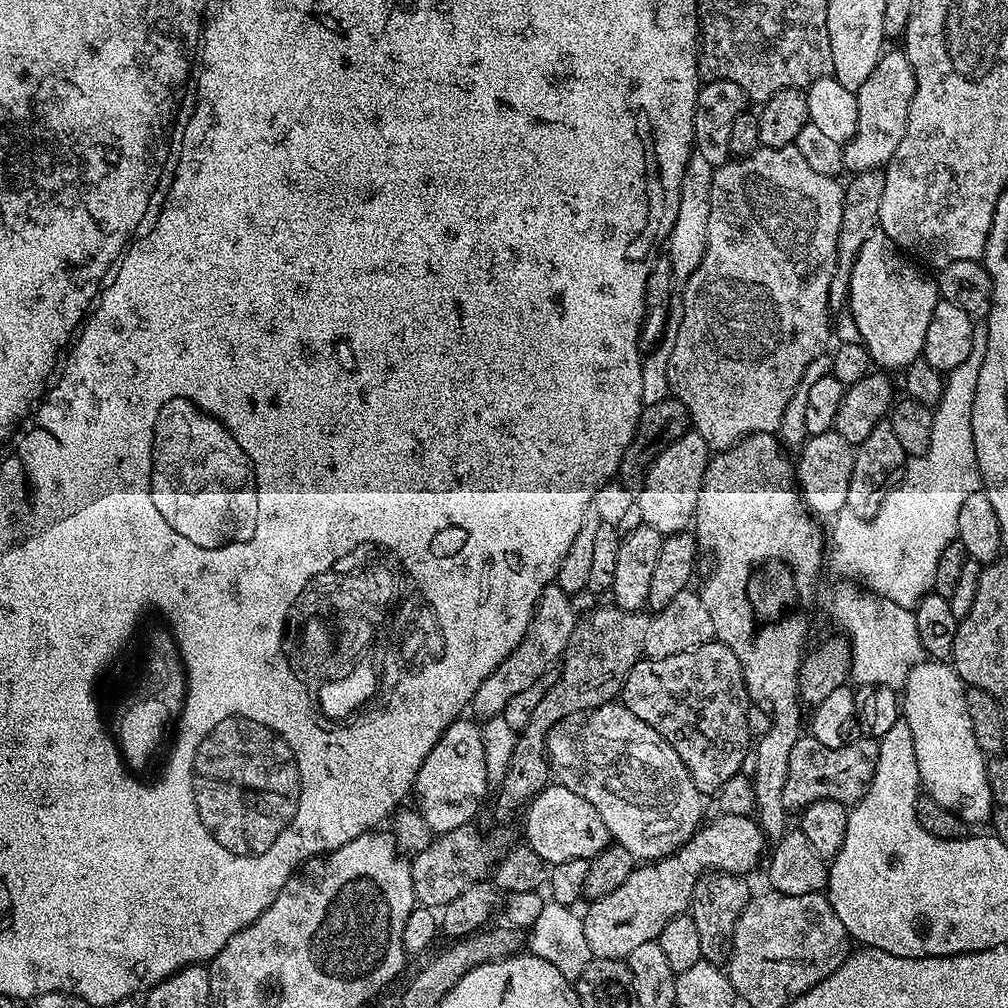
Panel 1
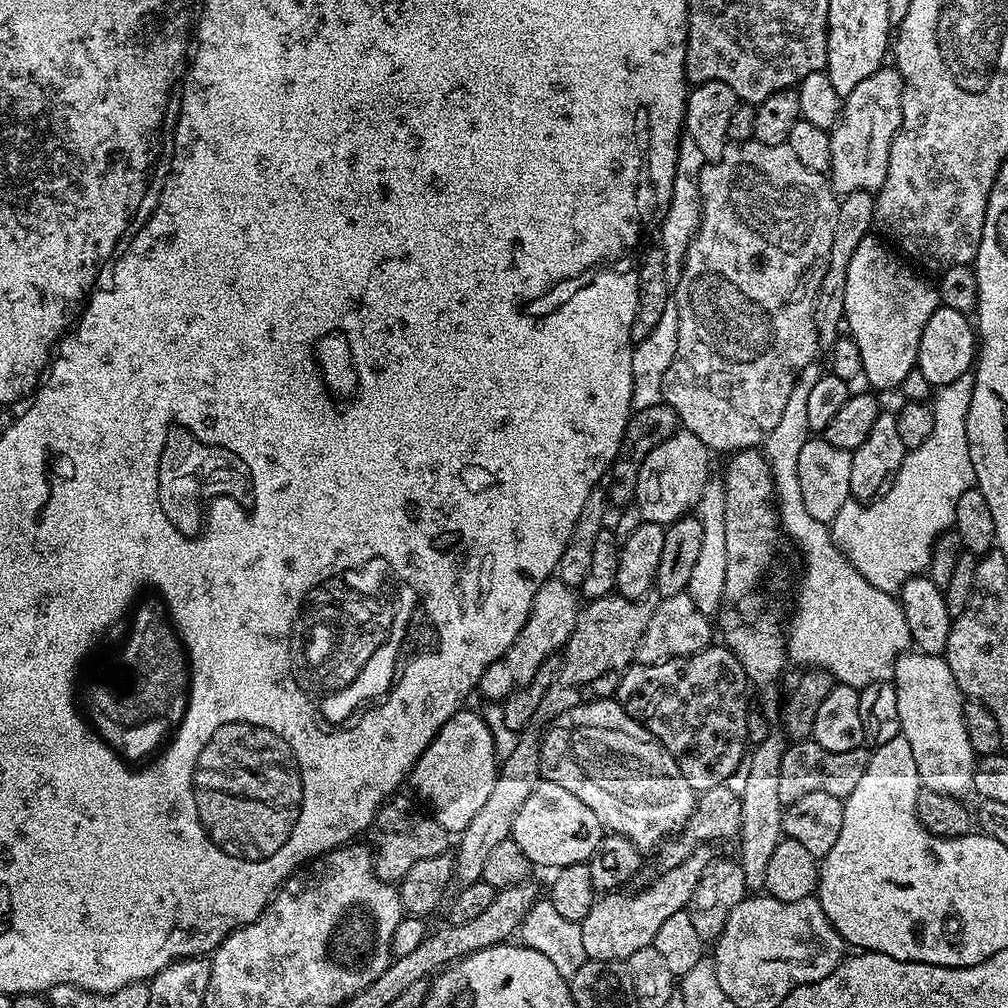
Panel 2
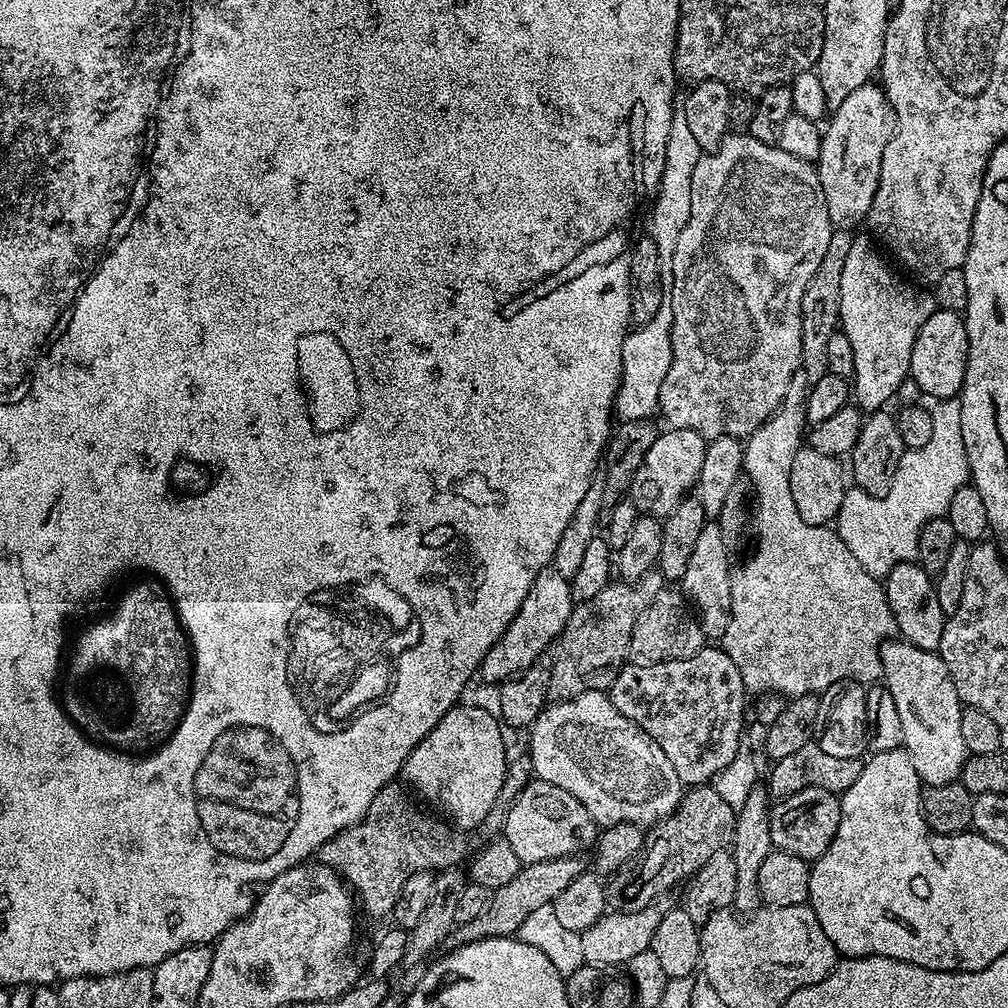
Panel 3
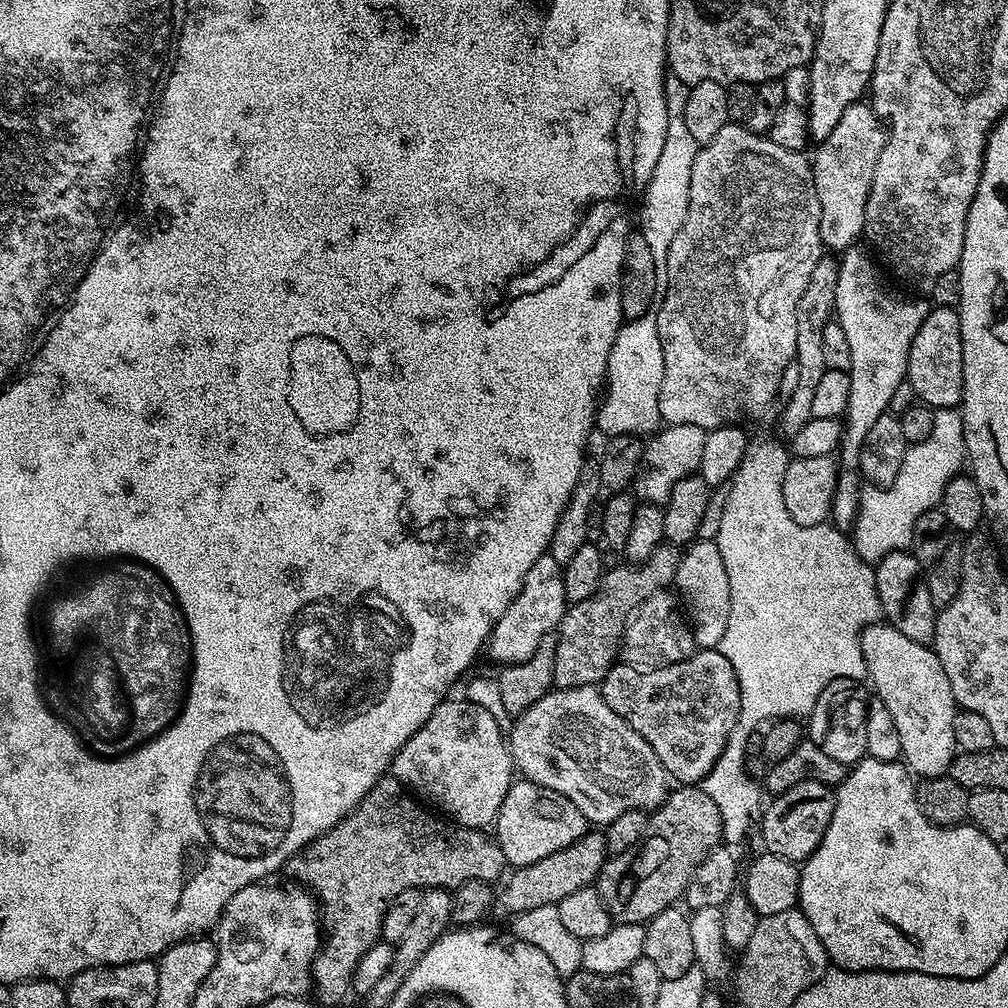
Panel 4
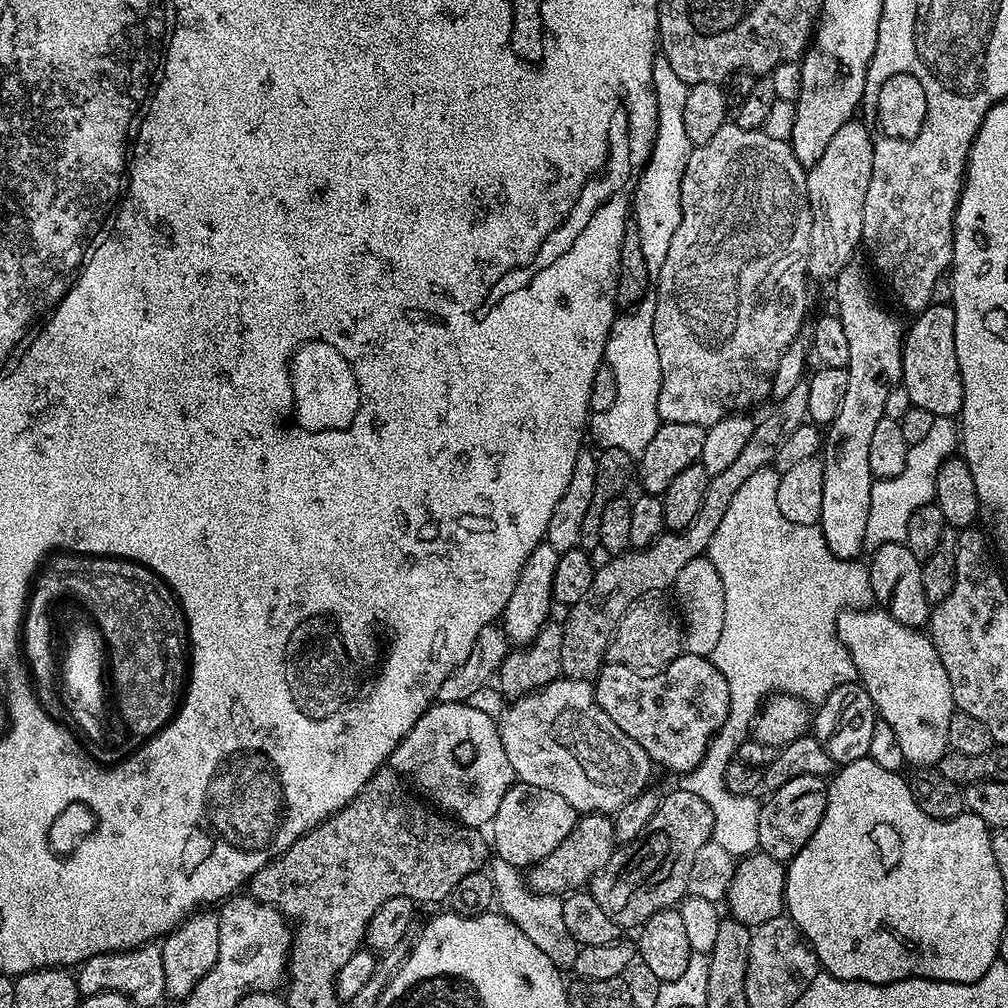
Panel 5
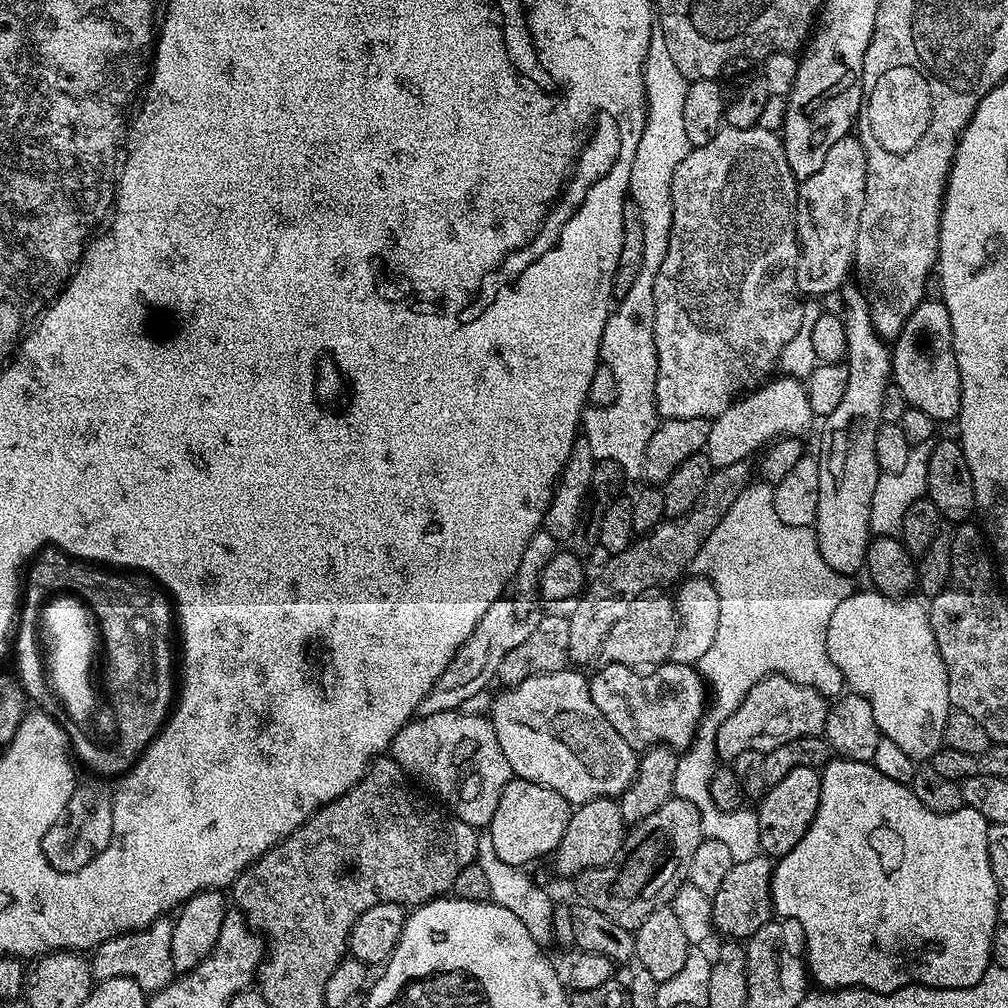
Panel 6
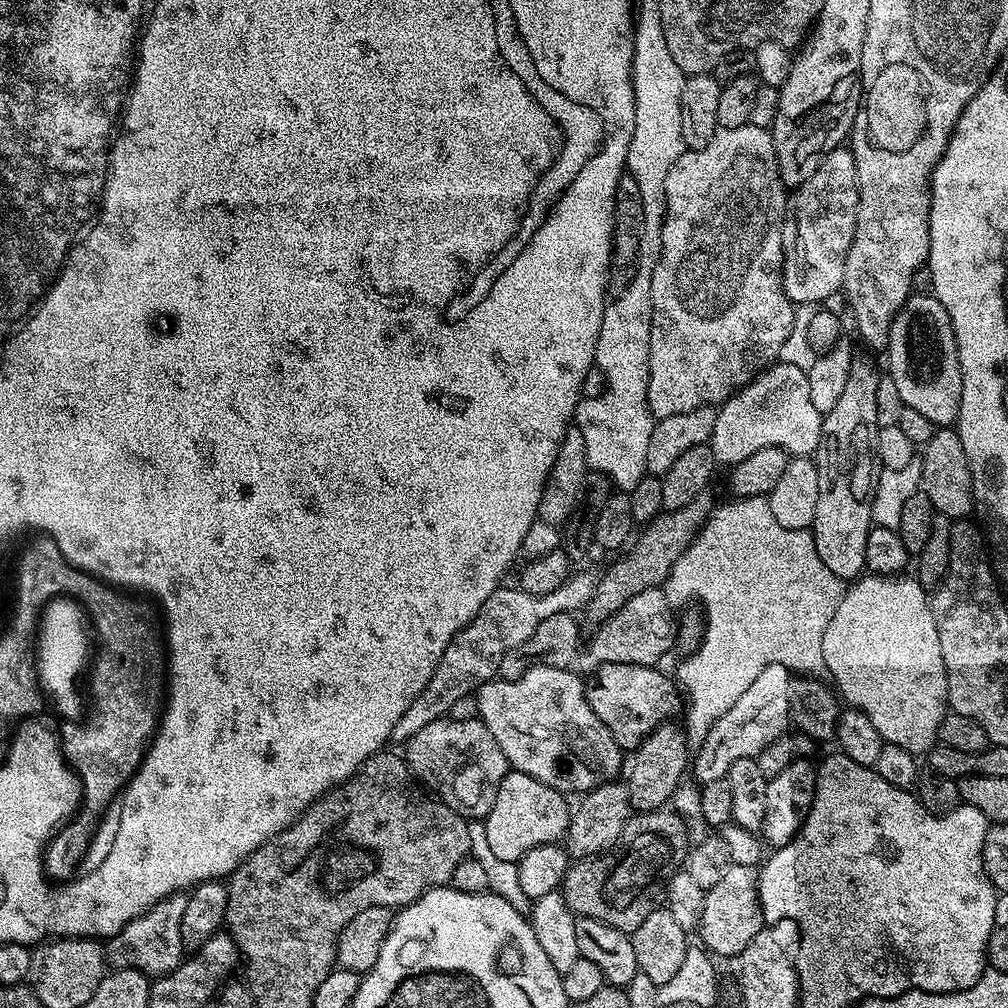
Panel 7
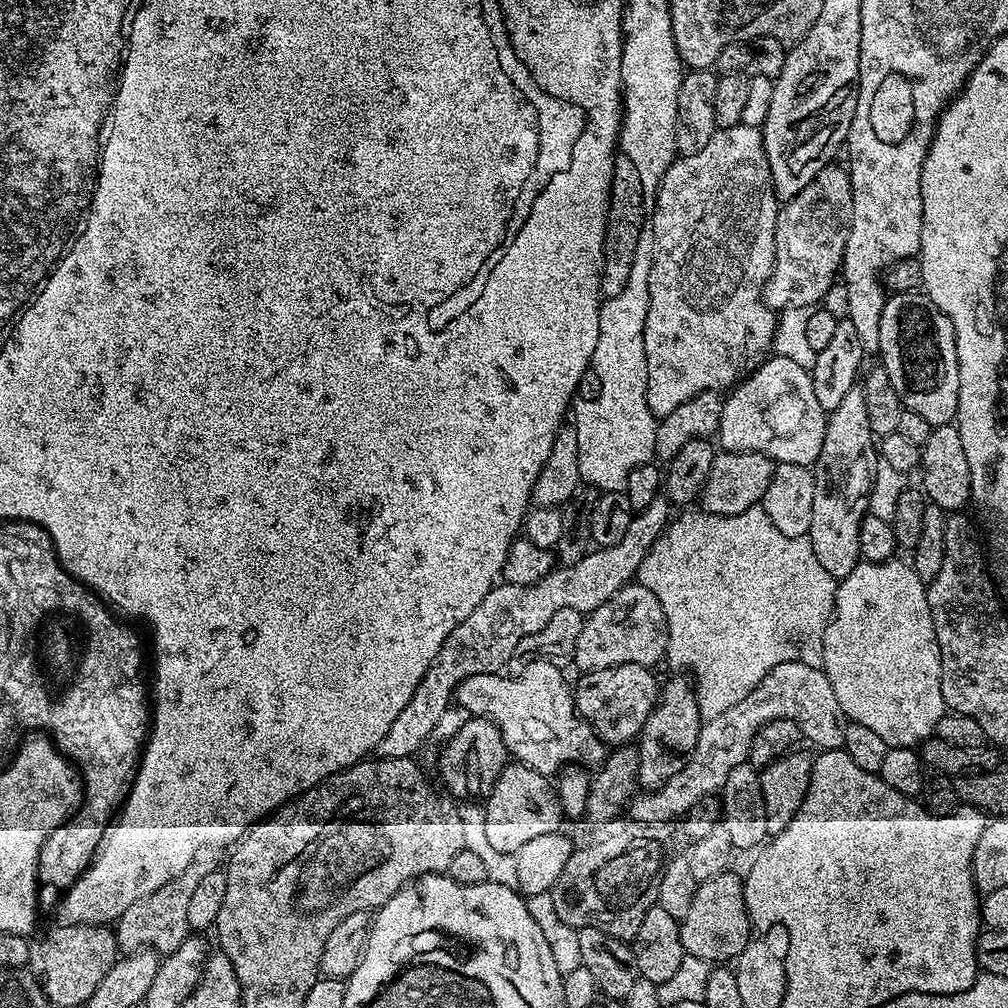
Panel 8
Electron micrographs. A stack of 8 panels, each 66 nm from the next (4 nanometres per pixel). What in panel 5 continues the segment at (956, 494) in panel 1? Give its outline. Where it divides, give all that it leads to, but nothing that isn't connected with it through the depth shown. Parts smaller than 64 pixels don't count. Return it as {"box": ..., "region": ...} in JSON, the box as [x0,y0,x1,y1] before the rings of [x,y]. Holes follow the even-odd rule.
{"box":[864,416,960,549],"region":[[[934,416],[934,422],[930,426],[930,431],[926,433],[926,438],[909,447],[906,466],[902,466],[902,474],[889,480],[873,479],[870,490],[870,514],[866,517],[866,538],[864,539],[869,549],[882,546],[886,542],[904,543],[910,514],[914,514],[918,506],[926,506],[935,501],[938,470],[942,470],[942,462],[957,455],[960,443],[957,421],[951,416]]]}

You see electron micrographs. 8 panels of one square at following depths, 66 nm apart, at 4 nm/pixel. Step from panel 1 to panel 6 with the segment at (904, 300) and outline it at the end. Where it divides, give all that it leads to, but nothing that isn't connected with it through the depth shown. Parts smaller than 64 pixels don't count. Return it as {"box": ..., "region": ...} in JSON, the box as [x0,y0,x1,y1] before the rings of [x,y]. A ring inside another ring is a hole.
{"box":[815,282,892,578],"region":[[[848,282],[843,285],[844,304],[848,309],[842,312],[846,326],[846,342],[848,343],[848,377],[846,378],[846,391],[842,403],[835,408],[834,414],[823,417],[824,433],[820,436],[820,452],[818,459],[818,514],[816,515],[815,529],[818,550],[822,558],[826,558],[828,565],[841,572],[842,575],[852,578],[856,571],[864,568],[864,559],[868,542],[873,535],[870,526],[870,510],[874,502],[874,486],[878,486],[881,470],[878,458],[874,455],[874,438],[878,438],[878,430],[882,423],[882,402],[884,395],[892,380],[892,353],[889,345],[878,333],[868,309],[869,297],[855,283]]]}

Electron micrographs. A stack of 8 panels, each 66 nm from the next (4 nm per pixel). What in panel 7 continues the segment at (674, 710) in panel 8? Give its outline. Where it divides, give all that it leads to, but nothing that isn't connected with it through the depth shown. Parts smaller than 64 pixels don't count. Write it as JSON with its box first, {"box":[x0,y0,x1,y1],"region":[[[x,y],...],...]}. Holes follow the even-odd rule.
{"box":[626,723,690,813],"region":[[[679,723],[659,724],[653,732],[631,753],[626,768],[626,783],[632,808],[637,813],[655,812],[663,809],[664,804],[673,799],[676,789],[681,787],[684,771],[690,768],[690,749],[687,735]],[[632,760],[632,765],[631,764]],[[629,767],[629,768],[628,768]]]}

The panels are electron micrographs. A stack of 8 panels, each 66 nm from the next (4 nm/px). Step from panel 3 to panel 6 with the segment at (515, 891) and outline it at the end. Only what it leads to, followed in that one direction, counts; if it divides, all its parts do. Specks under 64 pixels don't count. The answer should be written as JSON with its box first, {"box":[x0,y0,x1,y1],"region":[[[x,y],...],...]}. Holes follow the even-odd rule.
{"box":[554,796,626,878],"region":[[[599,796],[571,809],[566,834],[558,842],[554,853],[556,872],[560,876],[575,878],[591,868],[607,868],[624,845],[626,825],[622,818],[619,799]]]}

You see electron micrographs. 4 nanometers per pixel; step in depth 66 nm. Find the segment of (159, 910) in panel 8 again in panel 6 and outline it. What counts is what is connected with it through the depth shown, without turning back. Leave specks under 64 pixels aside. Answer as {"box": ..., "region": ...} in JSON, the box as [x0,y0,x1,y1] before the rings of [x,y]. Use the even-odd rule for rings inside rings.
{"box":[91,918,177,994],"region":[[[161,918],[148,928],[140,928],[136,932],[123,932],[120,936],[110,938],[99,944],[91,953],[92,975],[97,981],[130,976],[134,982],[138,982],[138,986],[142,986],[146,994],[162,990],[172,983],[177,975],[174,958],[170,954],[171,937],[172,920]]]}

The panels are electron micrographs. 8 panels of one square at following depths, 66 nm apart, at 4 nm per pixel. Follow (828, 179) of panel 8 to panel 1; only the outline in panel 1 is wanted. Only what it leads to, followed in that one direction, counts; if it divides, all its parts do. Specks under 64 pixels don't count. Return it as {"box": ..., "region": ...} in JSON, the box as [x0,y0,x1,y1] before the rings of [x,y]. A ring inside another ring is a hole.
{"box":[843,50,916,173],"region":[[[903,50],[885,51],[878,66],[870,70],[870,78],[862,82],[856,94],[858,124],[848,143],[843,145],[844,167],[849,173],[874,172],[890,162],[902,134],[906,134],[906,122],[910,118],[910,102],[916,93],[916,75],[910,66],[910,58]]]}

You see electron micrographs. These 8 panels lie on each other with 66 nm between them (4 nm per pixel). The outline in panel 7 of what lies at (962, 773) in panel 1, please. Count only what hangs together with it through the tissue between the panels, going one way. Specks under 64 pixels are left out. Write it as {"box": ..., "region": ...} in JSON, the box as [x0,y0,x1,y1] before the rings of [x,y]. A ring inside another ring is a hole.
{"box":[822,575,949,754],"region":[[[911,575],[865,577],[845,591],[822,634],[822,658],[827,675],[832,675],[831,683],[842,700],[844,695],[843,703],[866,714],[885,744],[902,746],[902,750],[913,754],[927,754],[937,743],[940,723],[949,711],[948,671],[946,662],[942,662],[942,642],[938,642],[932,601]]]}

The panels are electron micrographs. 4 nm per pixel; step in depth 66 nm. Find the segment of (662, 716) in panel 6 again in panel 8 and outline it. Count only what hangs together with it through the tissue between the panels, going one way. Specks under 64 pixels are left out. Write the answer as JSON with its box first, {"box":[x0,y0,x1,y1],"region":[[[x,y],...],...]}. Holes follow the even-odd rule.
{"box":[575,664,661,746],"region":[[[615,664],[606,670],[583,673],[579,677],[581,680],[575,681],[576,711],[599,734],[605,745],[628,746],[639,737],[646,718],[650,718],[650,714],[656,708],[657,701],[660,698],[661,685],[656,684],[652,672],[651,667],[642,664]]]}

